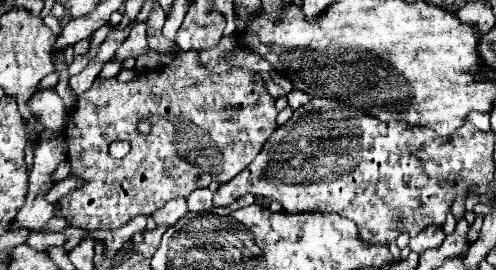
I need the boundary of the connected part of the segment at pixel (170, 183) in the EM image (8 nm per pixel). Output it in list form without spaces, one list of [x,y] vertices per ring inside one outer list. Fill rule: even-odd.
[[[166,65],[164,69],[150,69],[150,75],[142,73],[130,83],[122,83],[116,77],[104,79],[104,83],[100,83],[102,79],[96,79],[92,87],[78,97],[78,105],[68,117],[70,121],[64,131],[64,141],[68,143],[68,163],[72,167],[70,177],[80,177],[84,185],[58,201],[62,215],[72,225],[82,229],[120,227],[136,215],[154,213],[170,199],[188,197],[194,189],[208,187],[214,179],[226,183],[252,163],[278,127],[274,99],[266,91],[262,77],[250,69],[212,75],[208,81],[194,81],[192,75],[192,71],[186,71],[184,79],[182,65]],[[168,105],[180,105],[182,109],[176,109],[176,113],[170,109],[168,119]],[[140,121],[152,123],[150,133],[144,135],[136,129]],[[116,139],[130,143],[130,153],[124,159],[112,159],[108,155],[108,145]]]

